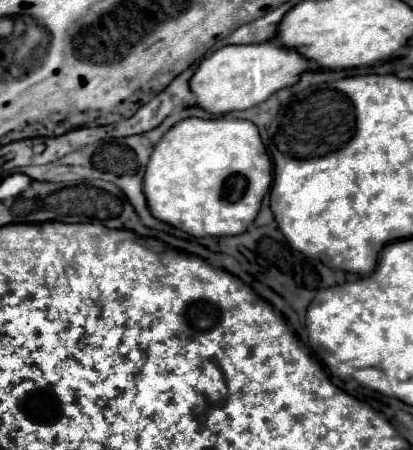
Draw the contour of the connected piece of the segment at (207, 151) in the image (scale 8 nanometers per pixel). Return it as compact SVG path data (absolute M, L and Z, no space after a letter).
M185 118L157 142L145 170L143 190L155 218L191 236L231 236L245 232L253 224L271 180L273 166L253 122L239 118Z

